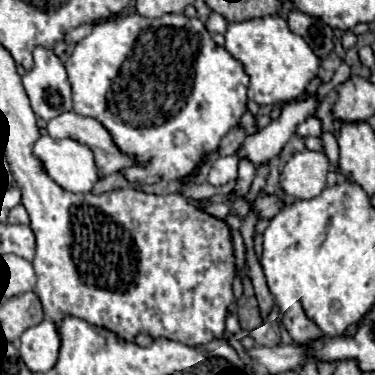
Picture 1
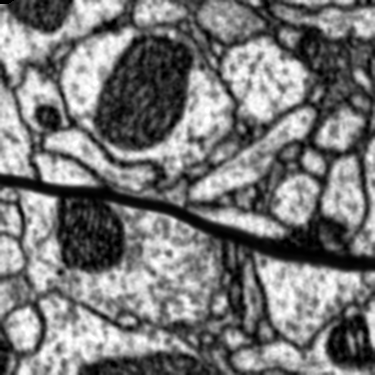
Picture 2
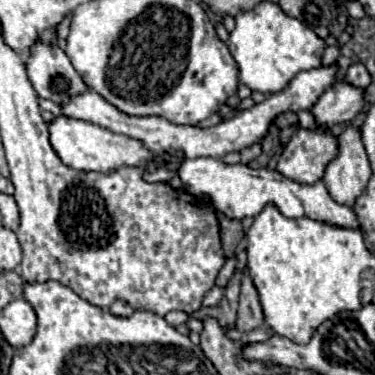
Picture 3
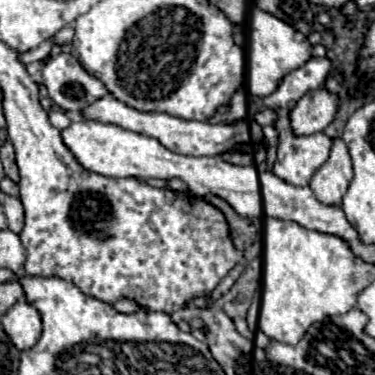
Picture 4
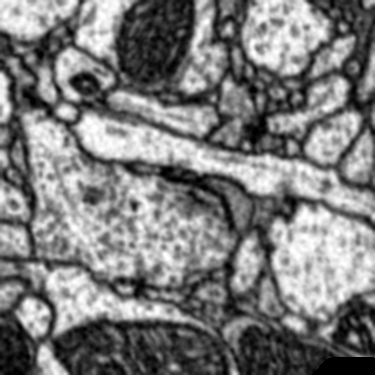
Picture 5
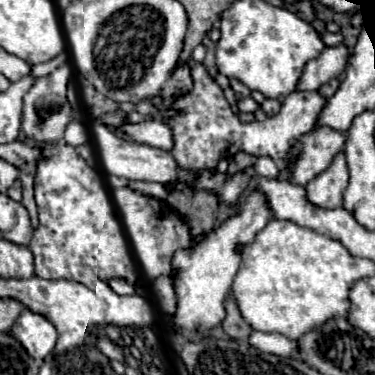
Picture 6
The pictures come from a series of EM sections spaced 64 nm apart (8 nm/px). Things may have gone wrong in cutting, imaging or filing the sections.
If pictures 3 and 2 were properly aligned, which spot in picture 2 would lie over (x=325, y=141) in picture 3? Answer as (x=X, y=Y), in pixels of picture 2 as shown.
(x=319, y=177)

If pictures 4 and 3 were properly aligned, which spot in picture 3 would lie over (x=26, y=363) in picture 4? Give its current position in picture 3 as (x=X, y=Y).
(x=20, y=363)

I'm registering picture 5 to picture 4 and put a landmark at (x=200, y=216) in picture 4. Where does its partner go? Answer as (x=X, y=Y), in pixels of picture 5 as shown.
(x=203, y=199)

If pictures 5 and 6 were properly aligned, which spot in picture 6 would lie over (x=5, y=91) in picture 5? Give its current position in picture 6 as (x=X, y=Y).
(x=10, y=107)

